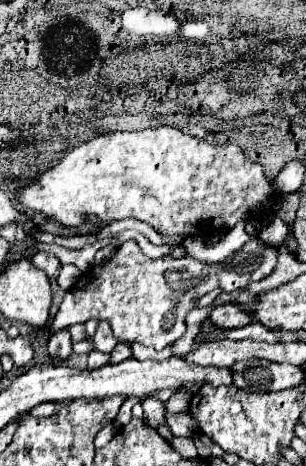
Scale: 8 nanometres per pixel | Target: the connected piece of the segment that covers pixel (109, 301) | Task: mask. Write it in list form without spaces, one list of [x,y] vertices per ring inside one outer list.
[[[254,238],[244,244],[224,266],[206,266],[190,256],[180,260],[174,256],[152,260],[142,254],[134,240],[128,240],[106,264],[94,264],[88,268],[78,284],[68,290],[58,314],[54,316],[54,326],[56,322],[58,326],[68,326],[86,322],[90,318],[98,322],[104,320],[110,324],[120,342],[132,340],[152,346],[154,350],[164,350],[184,336],[186,314],[204,294],[216,286],[220,286],[224,292],[234,292],[270,276],[276,266],[276,254],[276,248],[264,246],[258,238]]]

